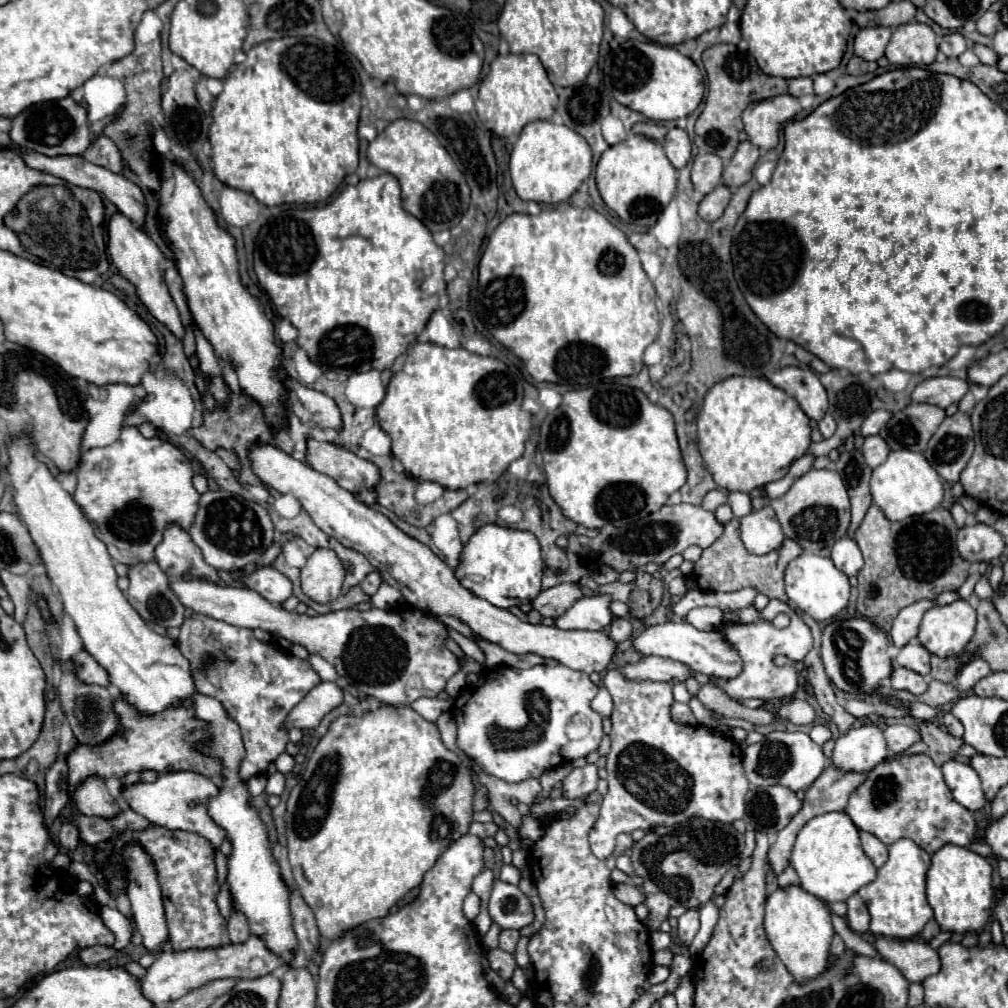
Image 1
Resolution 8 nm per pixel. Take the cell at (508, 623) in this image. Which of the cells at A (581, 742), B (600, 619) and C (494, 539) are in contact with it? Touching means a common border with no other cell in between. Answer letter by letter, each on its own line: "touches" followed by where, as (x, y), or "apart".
A: touches (572, 668)
B: touches (577, 629)
C: touches (475, 594)

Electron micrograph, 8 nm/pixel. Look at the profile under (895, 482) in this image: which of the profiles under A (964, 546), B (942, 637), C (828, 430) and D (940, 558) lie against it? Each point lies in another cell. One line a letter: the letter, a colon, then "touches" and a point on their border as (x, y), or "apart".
A: apart
B: apart
C: apart
D: touches (903, 519)

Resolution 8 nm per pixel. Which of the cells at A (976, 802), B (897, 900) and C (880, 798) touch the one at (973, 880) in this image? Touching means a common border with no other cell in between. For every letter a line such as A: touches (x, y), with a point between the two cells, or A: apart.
A: apart
B: touches (925, 888)
C: touches (949, 842)

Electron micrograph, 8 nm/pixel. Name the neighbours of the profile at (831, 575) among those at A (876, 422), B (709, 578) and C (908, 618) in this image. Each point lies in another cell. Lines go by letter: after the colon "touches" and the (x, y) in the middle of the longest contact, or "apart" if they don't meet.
A: apart
B: touches (789, 597)
C: apart

